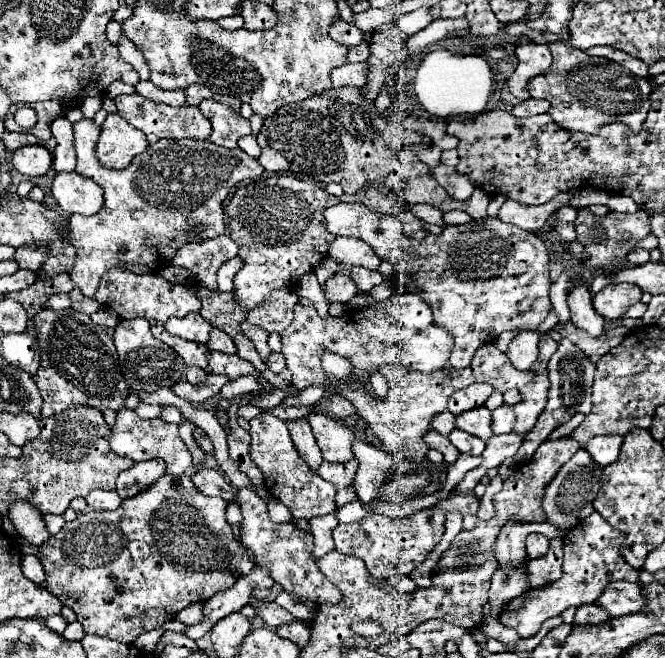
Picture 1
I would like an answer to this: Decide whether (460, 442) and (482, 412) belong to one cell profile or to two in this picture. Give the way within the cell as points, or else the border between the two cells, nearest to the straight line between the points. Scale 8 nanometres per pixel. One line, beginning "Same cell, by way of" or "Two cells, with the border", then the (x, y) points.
Two cells, with the border (456, 427), (458, 429), (464, 430), (466, 433), (473, 434), (473, 436), (481, 438), (481, 440), (483, 440), (483, 442), (486, 443)

